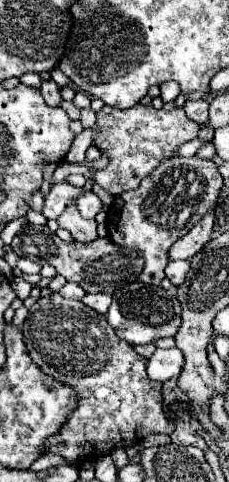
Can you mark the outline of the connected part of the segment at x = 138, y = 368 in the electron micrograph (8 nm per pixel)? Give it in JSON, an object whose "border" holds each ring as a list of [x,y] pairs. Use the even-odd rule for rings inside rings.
{"border":[[[50,293],[46,297],[40,297],[36,305],[30,307],[28,317],[22,323],[22,333],[34,363],[38,363],[40,369],[54,379],[72,385],[80,397],[78,409],[70,413],[62,431],[46,441],[46,453],[58,453],[70,463],[76,463],[86,457],[106,455],[116,447],[128,447],[146,437],[148,433],[170,435],[174,431],[174,427],[162,413],[162,385],[150,381],[146,375],[148,359],[140,357],[132,345],[118,339],[104,315],[86,307],[82,301],[64,299],[60,293]]]}

